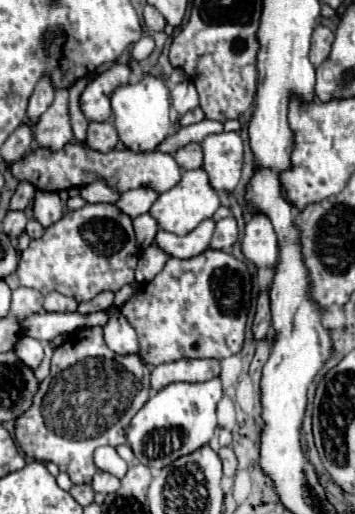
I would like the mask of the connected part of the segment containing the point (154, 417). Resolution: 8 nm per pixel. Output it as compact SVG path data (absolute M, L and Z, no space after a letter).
M213 378L207 382L173 382L163 390L155 392L147 404L133 416L127 428L127 440L133 448L135 458L149 468L163 468L181 458L183 454L193 454L199 446L209 444L217 428L215 408L221 400L221 380Z

